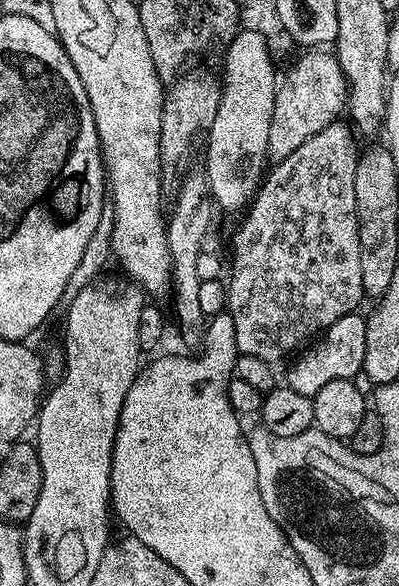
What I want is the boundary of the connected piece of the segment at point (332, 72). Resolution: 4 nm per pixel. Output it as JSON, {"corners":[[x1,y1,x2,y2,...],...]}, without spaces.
{"corners":[[307,52,303,59,291,70,287,79,282,79,275,92,273,120,269,124,269,144,267,156,272,163,285,160,305,140,317,136,321,128,340,121,347,109,347,78,341,72,341,64,334,53]]}

